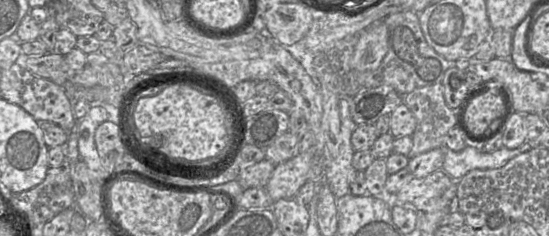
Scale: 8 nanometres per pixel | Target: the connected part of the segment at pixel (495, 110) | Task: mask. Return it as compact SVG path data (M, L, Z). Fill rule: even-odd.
M488 91L474 98L465 112L465 123L473 133L481 133L487 130L494 119L503 116L506 111L506 103L503 96Z

